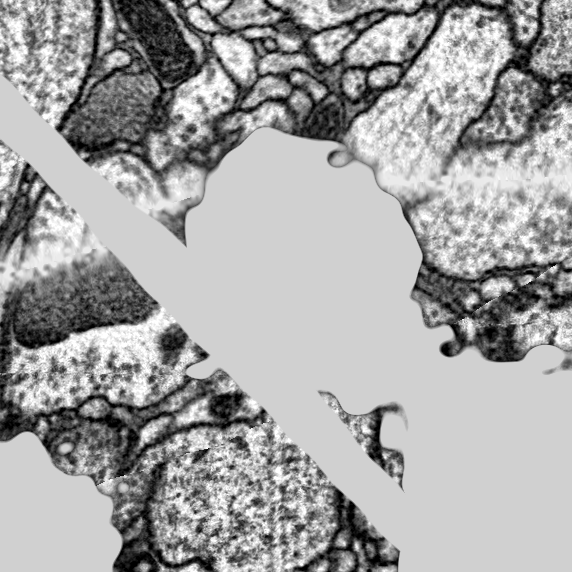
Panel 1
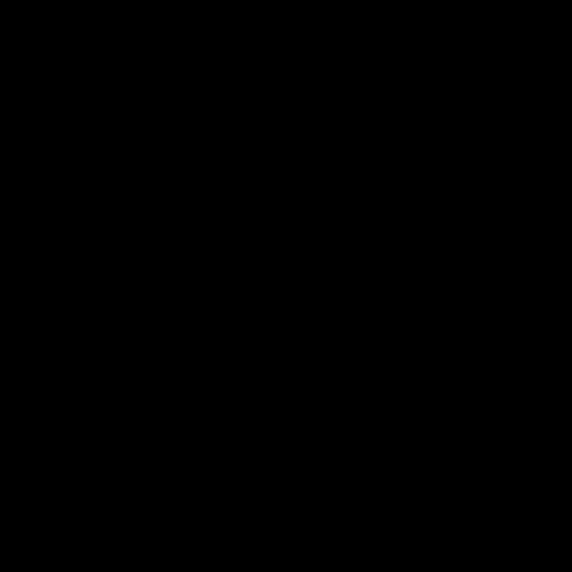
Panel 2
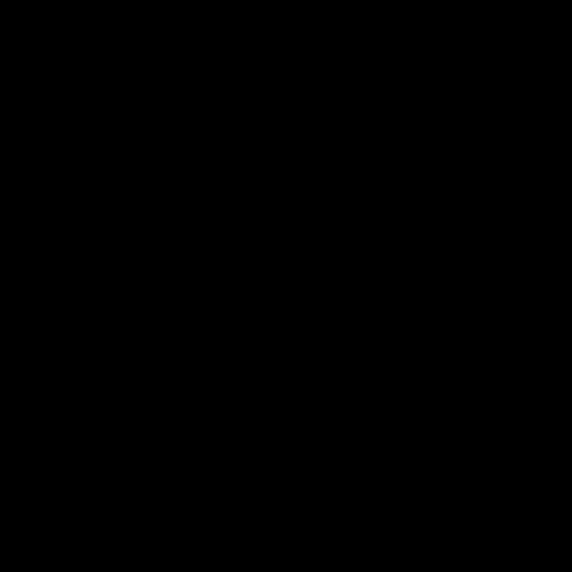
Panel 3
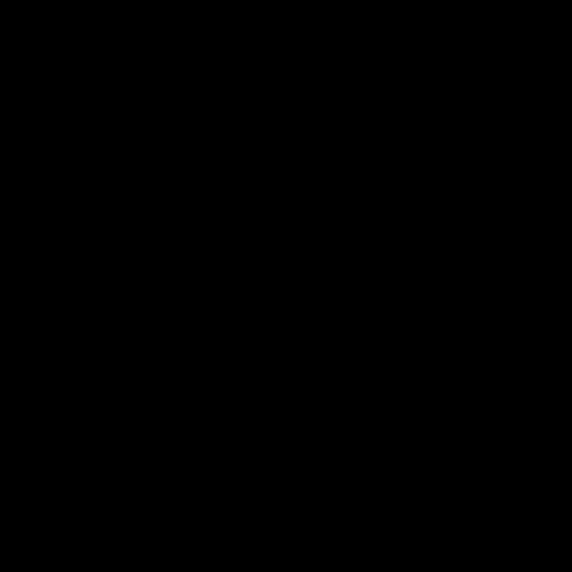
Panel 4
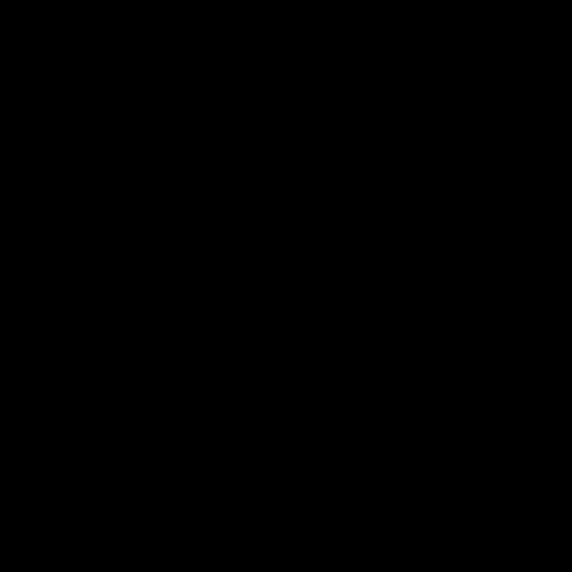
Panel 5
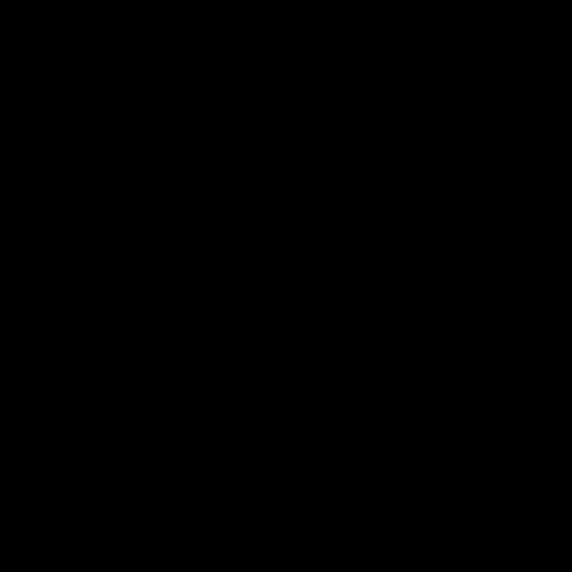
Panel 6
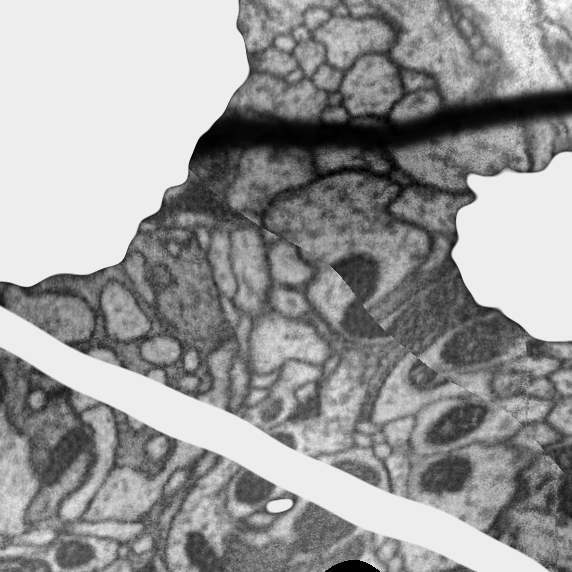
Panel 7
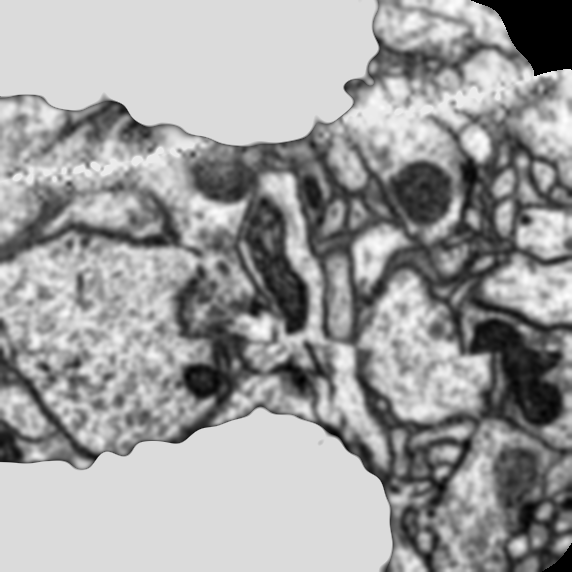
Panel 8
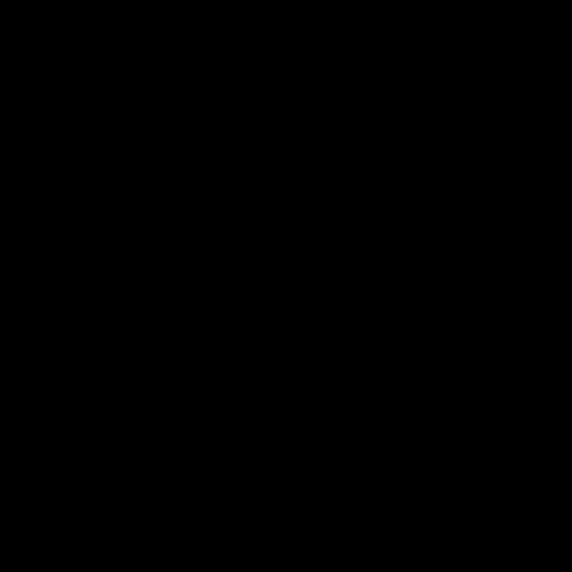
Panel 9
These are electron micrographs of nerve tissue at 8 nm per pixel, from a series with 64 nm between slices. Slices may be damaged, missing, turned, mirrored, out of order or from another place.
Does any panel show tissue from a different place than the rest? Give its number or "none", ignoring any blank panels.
7

